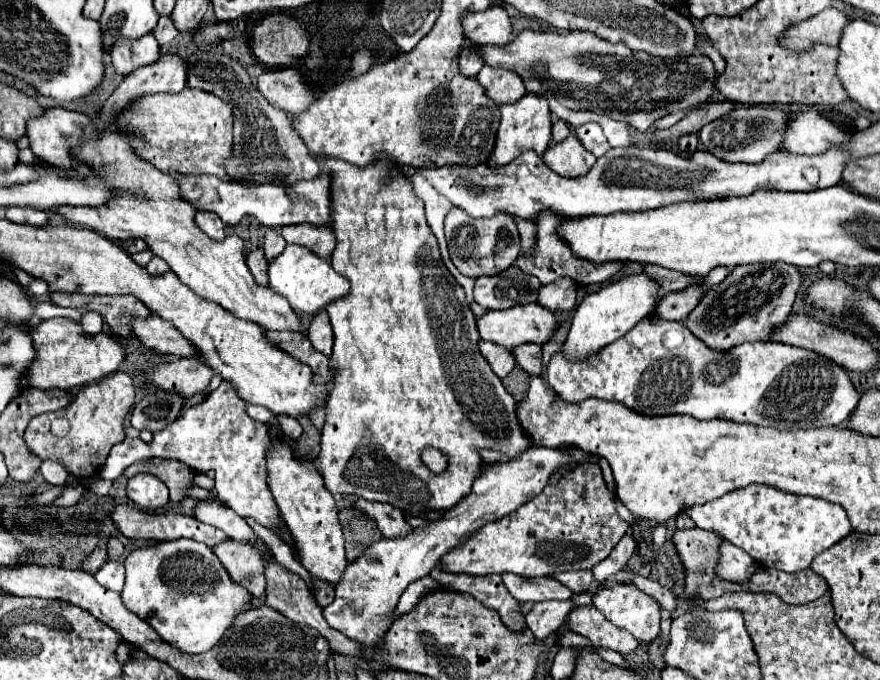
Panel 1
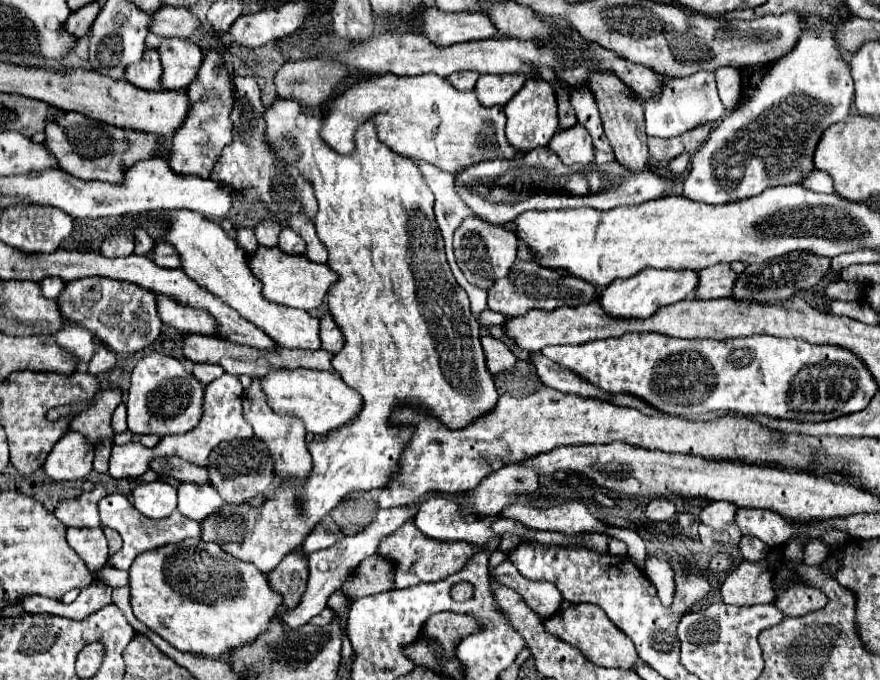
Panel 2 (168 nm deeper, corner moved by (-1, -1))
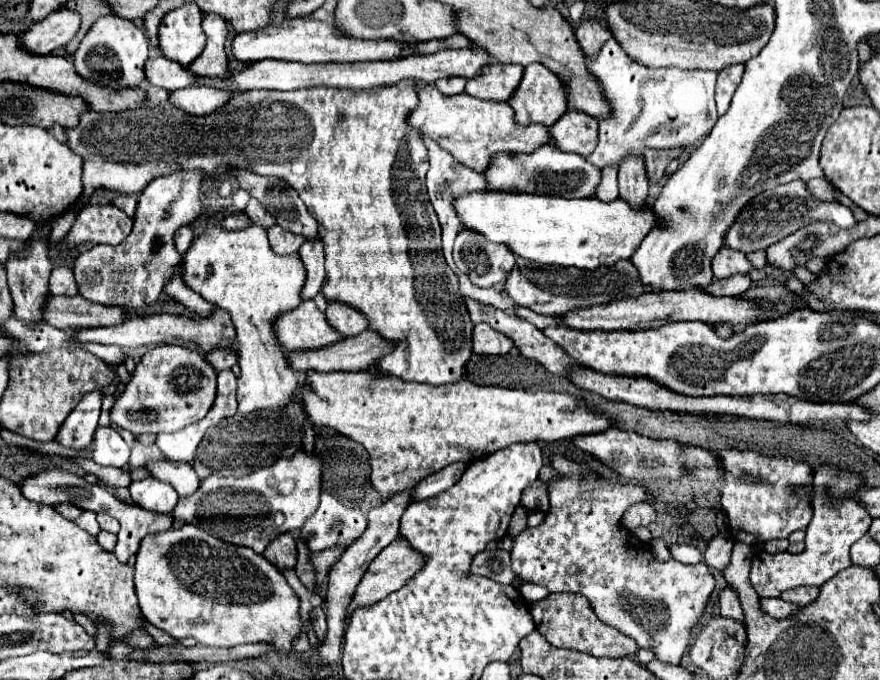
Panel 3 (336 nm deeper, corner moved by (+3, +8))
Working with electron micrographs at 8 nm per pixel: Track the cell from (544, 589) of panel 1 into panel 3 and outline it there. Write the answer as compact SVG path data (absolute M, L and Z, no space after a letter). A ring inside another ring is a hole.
M486 549L486 551L478 553L472 561L470 573L472 575L484 575L496 583L502 583L502 585L520 583L518 575L510 569L510 553L502 551L502 549L496 549L496 551Z

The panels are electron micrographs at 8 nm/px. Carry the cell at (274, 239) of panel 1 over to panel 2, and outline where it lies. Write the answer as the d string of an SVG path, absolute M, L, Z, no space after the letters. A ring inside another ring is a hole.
M268 218L260 220L254 228L256 232L256 238L258 238L258 244L262 246L276 246L278 244L278 234L280 234L282 226L278 226L278 222L272 222Z

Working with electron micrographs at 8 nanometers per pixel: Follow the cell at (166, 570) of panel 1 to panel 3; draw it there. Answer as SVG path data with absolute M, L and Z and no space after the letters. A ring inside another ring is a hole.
M196 525L146 535L136 555L134 585L144 619L174 639L192 637L196 643L212 647L236 647L242 643L268 641L278 649L278 653L286 655L290 653L290 641L302 629L298 615L300 601L284 575L272 563L248 547L236 547L216 539Z

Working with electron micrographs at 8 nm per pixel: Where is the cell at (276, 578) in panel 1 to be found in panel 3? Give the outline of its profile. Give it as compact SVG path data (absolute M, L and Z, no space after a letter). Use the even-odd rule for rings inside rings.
M284 533L284 535L278 535L270 545L268 549L264 551L264 557L280 571L284 569L294 569L296 567L296 561L298 561L298 551L296 551L296 541L292 535Z

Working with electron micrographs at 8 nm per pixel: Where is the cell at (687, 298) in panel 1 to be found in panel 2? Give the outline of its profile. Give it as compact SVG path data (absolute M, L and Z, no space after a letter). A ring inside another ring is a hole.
M718 264L700 270L700 286L696 290L698 298L724 298L732 296L734 282L738 274L730 268L730 264Z

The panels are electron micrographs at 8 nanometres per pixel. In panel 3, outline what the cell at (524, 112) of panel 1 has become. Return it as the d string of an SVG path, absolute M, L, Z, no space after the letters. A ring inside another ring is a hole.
M532 63L524 69L524 77L522 77L518 89L508 99L508 105L514 109L514 121L518 125L524 125L524 127L526 125L552 127L566 113L566 87L544 65Z

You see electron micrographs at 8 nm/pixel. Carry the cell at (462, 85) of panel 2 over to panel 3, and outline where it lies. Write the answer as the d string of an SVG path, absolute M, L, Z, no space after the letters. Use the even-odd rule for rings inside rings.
M444 77L442 81L436 81L436 87L444 93L444 95L456 95L456 93L464 93L464 85L468 79L464 77Z

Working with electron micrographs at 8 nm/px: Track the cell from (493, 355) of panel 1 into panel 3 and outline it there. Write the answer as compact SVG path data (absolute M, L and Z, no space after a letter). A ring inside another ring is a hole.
M478 323L474 327L472 343L476 355L506 355L512 349L512 341L486 323Z

